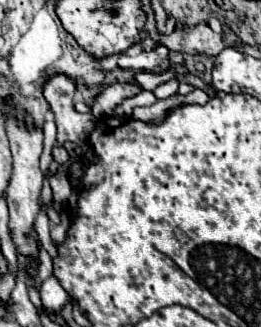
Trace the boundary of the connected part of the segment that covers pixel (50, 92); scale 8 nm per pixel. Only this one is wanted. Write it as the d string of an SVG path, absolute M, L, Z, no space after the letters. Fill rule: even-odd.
M54 74L44 82L42 94L44 94L46 102L50 104L50 110L54 114L56 126L58 126L56 142L60 146L64 142L86 144L86 140L96 124L96 118L92 118L90 114L76 112L76 108L74 108L74 94L76 94L74 80L66 74Z

